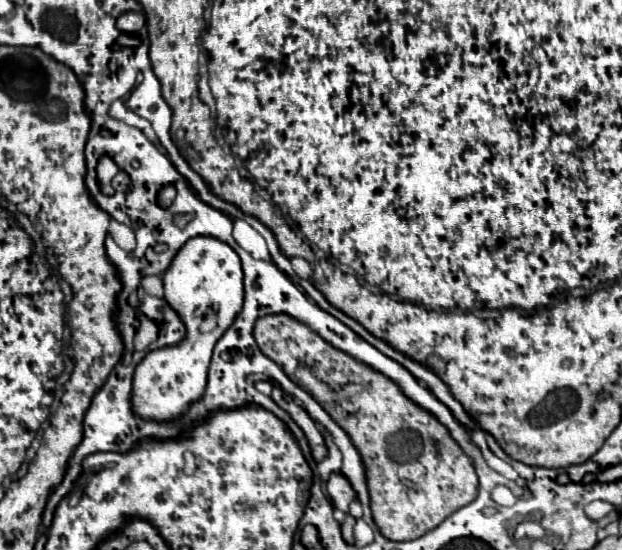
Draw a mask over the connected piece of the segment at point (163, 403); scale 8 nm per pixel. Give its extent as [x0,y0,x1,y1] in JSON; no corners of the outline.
[132,236,244,422]

